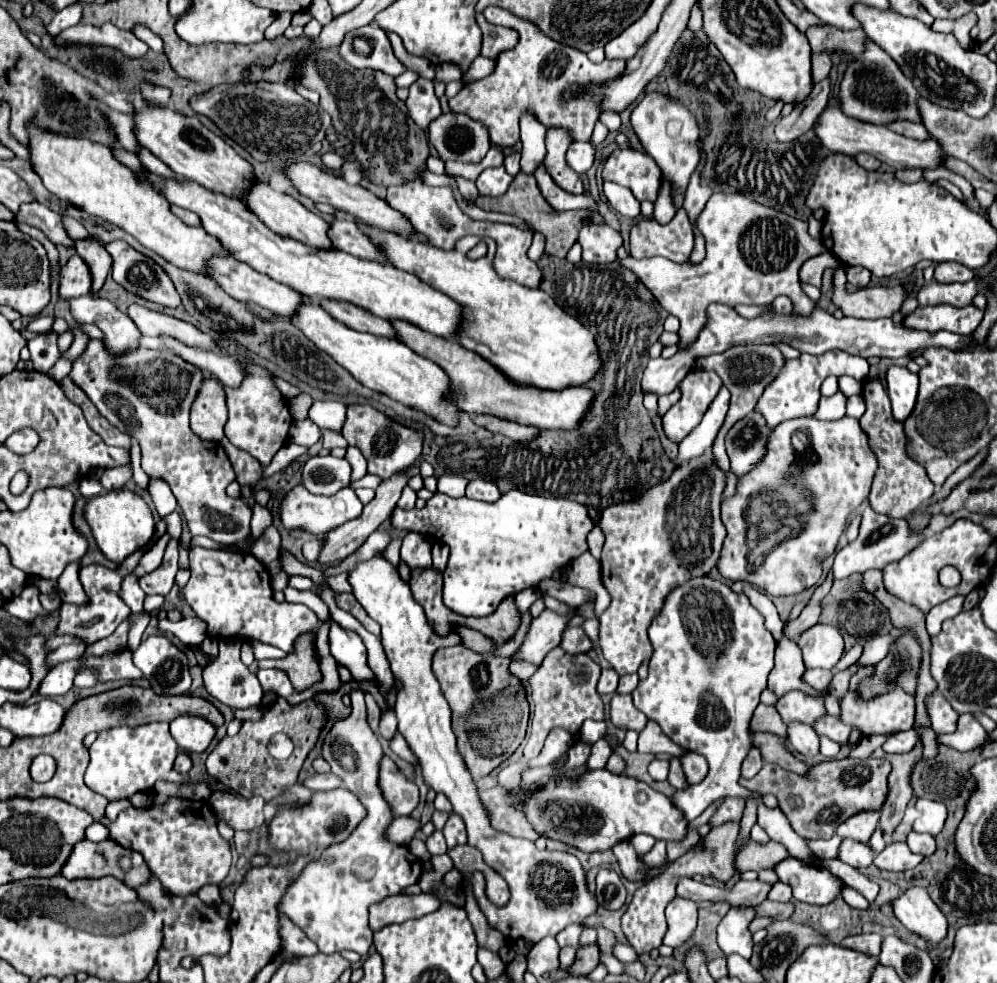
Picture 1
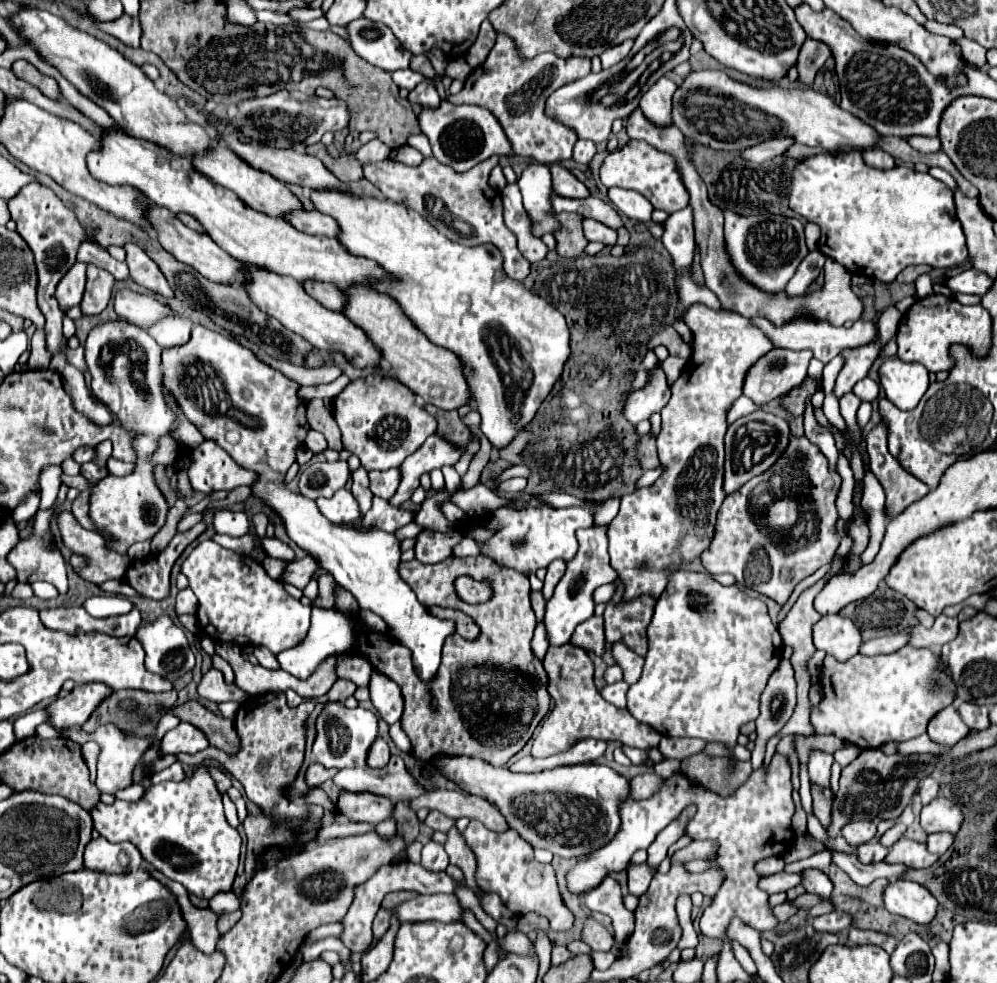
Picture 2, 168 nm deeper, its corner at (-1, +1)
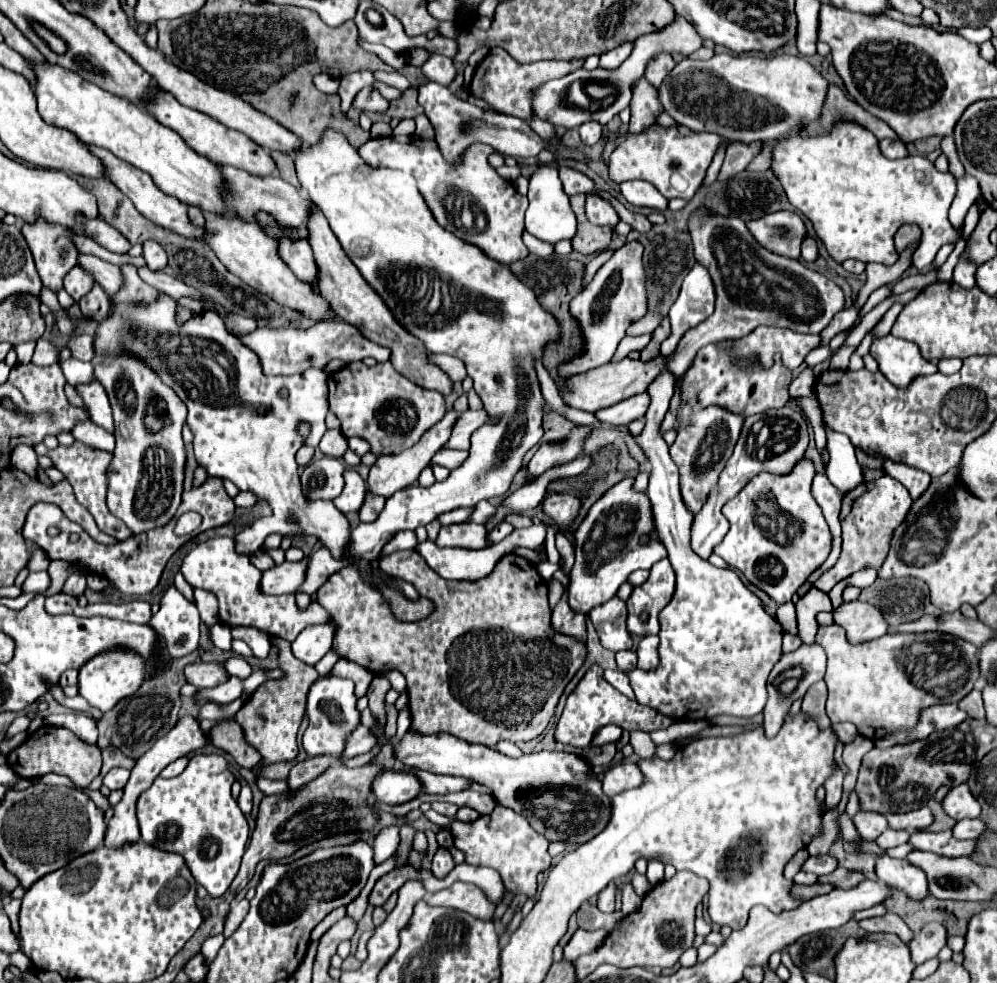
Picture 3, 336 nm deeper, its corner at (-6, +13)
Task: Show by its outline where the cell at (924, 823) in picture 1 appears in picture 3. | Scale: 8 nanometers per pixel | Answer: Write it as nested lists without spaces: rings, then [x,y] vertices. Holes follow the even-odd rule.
[[[963,783],[963,785],[957,785],[957,787],[953,787],[947,795],[945,795],[945,799],[941,801],[941,807],[943,807],[943,811],[951,817],[951,819],[965,819],[965,817],[969,817],[969,819],[975,819],[975,817],[979,817],[979,813],[981,813],[981,805],[977,803],[977,799],[971,795],[971,791],[969,791],[969,787]]]

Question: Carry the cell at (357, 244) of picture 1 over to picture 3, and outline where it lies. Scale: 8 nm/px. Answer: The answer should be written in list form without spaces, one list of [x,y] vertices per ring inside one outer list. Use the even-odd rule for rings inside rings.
[[[221,167],[221,171],[223,171],[227,187],[229,187],[227,203],[231,207],[235,207],[237,213],[247,221],[253,221],[255,211],[267,211],[283,227],[301,227],[301,225],[307,225],[307,215],[311,215],[311,209],[317,209],[315,203],[311,203],[311,199],[301,195],[301,191],[297,191],[293,185],[285,183],[279,175],[253,177],[247,171],[235,169],[235,167]]]

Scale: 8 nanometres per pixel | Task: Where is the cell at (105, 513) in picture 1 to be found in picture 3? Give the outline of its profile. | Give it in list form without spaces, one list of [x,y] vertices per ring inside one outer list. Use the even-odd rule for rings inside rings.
[[[123,351],[111,357],[111,363],[103,361],[95,367],[95,377],[105,387],[115,419],[115,439],[117,447],[113,451],[113,461],[109,465],[109,491],[107,491],[107,507],[109,511],[121,519],[135,535],[147,533],[157,527],[165,527],[177,507],[181,505],[181,491],[183,491],[183,467],[185,467],[185,449],[181,439],[181,427],[187,417],[187,407],[167,387],[155,371],[147,365],[145,359],[133,355],[131,351]]]

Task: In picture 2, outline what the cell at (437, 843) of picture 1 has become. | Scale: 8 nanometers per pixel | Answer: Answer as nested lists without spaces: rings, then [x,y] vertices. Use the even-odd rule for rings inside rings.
[[[430,841],[430,843],[424,845],[424,849],[422,849],[422,867],[426,871],[434,871],[434,873],[446,871],[448,855],[446,855],[446,851],[444,851],[444,847],[440,843]]]

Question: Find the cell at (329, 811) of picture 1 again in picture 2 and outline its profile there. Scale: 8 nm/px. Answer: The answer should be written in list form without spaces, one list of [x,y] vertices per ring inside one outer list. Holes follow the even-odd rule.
[[[346,791],[338,799],[340,815],[352,817],[354,821],[366,821],[372,825],[378,825],[380,821],[386,821],[392,817],[392,801],[380,795],[370,793],[350,793]]]

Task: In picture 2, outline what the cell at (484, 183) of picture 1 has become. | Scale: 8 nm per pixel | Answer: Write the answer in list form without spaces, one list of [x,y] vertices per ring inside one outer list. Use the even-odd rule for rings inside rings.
[[[496,165],[496,167],[492,169],[492,173],[490,173],[490,185],[492,185],[494,189],[498,189],[498,191],[502,191],[502,189],[506,187],[506,177],[504,177],[500,165]]]

